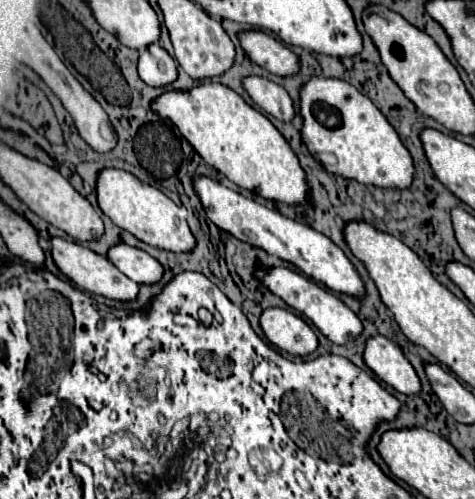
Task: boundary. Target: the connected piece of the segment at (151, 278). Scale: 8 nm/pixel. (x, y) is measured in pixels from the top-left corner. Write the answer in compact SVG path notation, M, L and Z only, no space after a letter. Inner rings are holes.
M116 245L108 251L108 259L132 281L140 283L140 285L150 285L150 283L158 283L164 275L164 267L150 257L146 251L130 247L130 245Z

